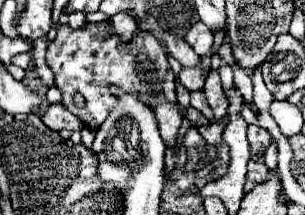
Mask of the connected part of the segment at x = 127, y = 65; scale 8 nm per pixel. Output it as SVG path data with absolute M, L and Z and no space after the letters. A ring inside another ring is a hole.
M112 21L102 23L86 23L82 29L72 29L70 25L56 25L56 39L48 43L46 65L52 69L56 77L56 87L62 93L62 103L70 109L80 121L96 131L106 121L108 111L116 107L116 95L110 95L108 85L116 85L132 97L140 97L152 111L156 113L156 121L160 125L160 137L164 137L164 145L172 151L178 149L178 129L182 123L180 107L176 101L176 73L168 65L168 57L158 39L138 29L130 41L122 41L122 37L114 31ZM80 93L86 99L86 105L78 109L74 105L74 95Z

